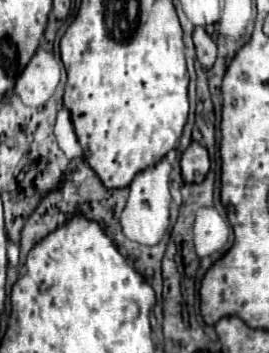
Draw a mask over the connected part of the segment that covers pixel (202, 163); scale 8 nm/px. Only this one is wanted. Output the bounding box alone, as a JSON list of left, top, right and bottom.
[181,141,209,183]

